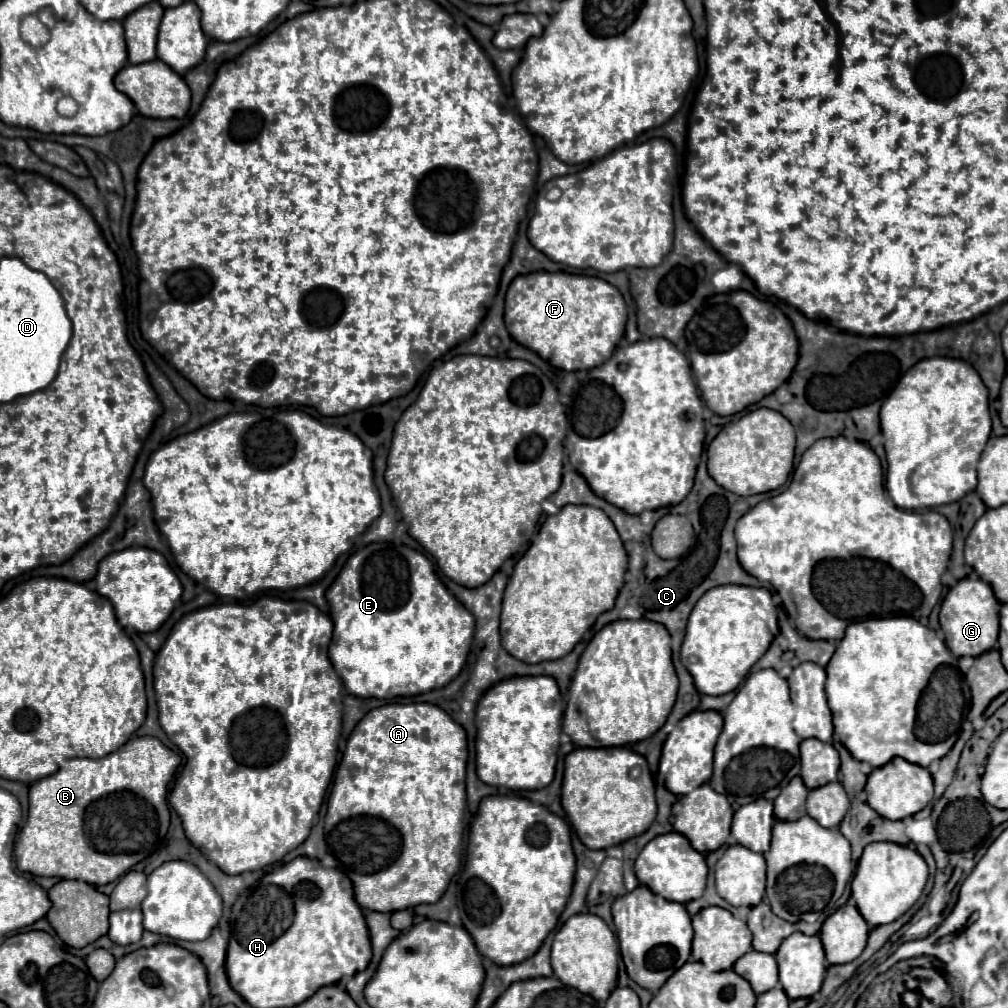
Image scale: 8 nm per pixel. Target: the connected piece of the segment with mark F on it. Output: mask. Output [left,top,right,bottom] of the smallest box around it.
[505,272,627,370]

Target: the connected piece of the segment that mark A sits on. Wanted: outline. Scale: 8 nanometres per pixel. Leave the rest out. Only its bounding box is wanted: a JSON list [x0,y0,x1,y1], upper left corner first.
[325,704,467,912]

